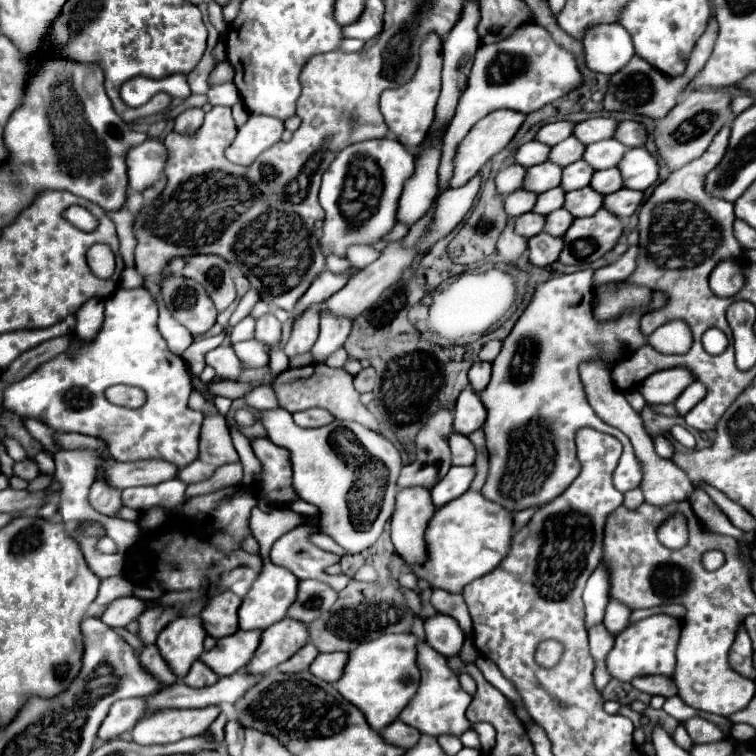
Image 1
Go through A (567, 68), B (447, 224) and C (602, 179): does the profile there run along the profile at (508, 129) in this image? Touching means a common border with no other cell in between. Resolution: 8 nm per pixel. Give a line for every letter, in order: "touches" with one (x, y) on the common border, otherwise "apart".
A: touches (469, 131)
B: touches (464, 183)
C: apart

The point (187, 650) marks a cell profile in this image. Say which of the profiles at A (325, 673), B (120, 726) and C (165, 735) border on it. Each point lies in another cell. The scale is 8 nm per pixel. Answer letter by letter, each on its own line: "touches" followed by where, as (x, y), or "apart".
A: apart
B: apart
C: apart

